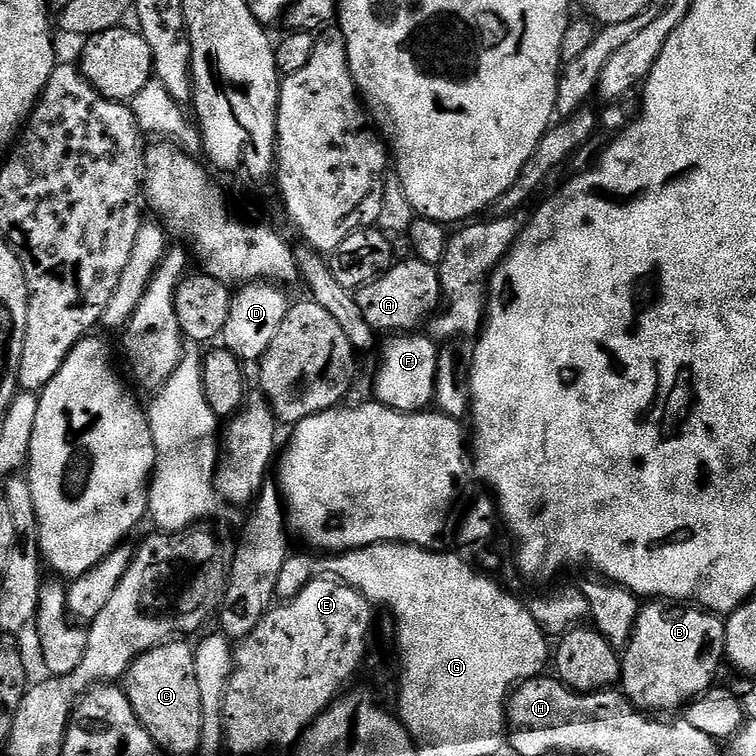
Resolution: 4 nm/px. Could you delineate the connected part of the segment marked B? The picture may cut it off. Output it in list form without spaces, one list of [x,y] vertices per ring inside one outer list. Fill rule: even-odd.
[[[648,602],[643,605],[632,631],[632,640],[623,649],[620,662],[619,687],[637,708],[648,714],[676,712],[704,695],[713,687],[716,671],[724,655],[724,620],[700,606],[673,606],[668,602]]]

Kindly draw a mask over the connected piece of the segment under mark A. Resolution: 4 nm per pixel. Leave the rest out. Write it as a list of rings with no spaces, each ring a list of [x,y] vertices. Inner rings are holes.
[[[415,258],[396,260],[377,280],[355,289],[354,295],[358,310],[362,312],[362,318],[370,322],[373,332],[412,334],[419,329],[416,327],[420,323],[421,327],[439,309],[442,303],[440,273],[437,265],[428,264],[425,260]]]

